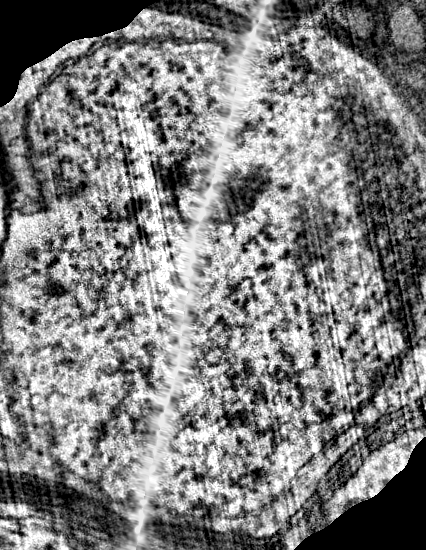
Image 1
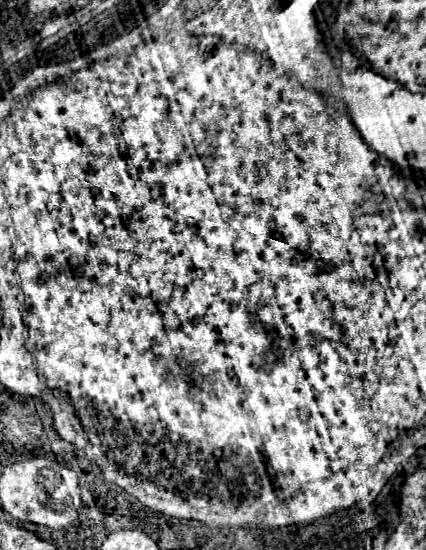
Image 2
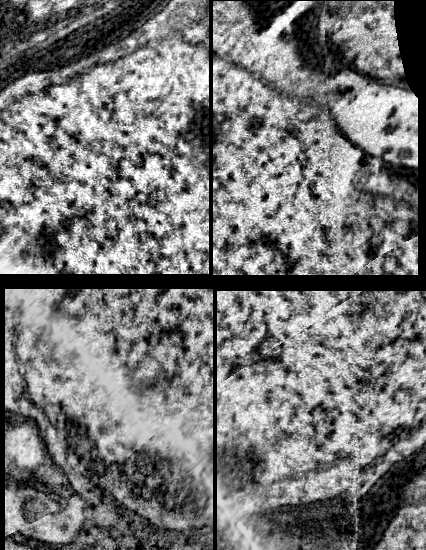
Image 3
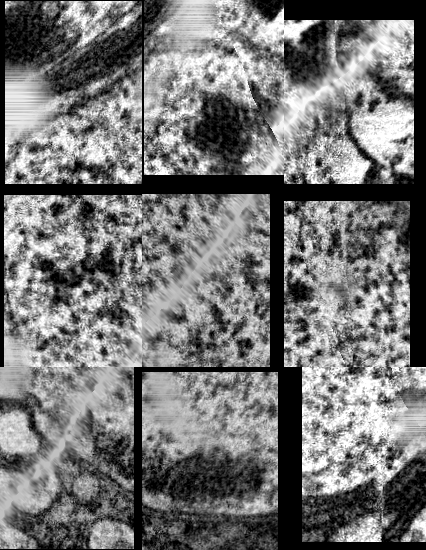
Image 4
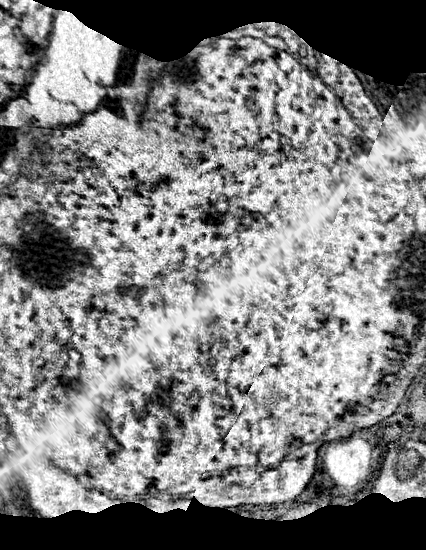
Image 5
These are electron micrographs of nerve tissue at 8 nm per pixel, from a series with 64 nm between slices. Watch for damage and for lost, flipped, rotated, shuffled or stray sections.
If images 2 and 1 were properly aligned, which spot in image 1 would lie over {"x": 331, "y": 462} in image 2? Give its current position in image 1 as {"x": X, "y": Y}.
{"x": 297, "y": 73}

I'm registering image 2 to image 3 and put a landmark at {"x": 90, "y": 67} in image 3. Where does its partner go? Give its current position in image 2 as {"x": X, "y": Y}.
{"x": 96, "y": 62}

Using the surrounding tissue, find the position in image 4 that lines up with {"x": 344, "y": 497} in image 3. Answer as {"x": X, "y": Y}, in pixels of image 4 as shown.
{"x": 371, "y": 488}

